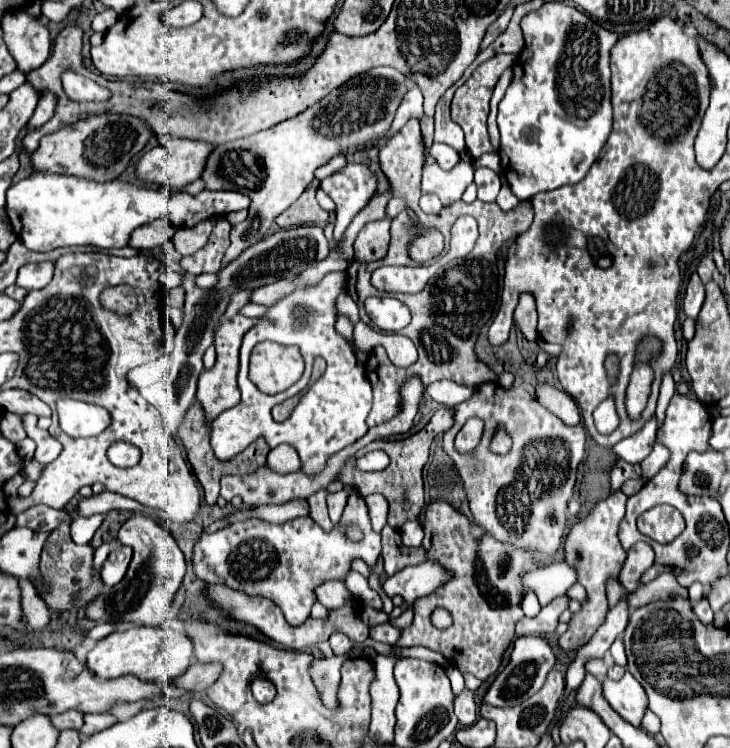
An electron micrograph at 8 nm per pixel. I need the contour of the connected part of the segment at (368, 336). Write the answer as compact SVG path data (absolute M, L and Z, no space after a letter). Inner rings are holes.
M363 322L355 324L355 328L353 328L353 340L355 340L355 346L361 352L365 352L365 354L371 352L375 346L383 346L383 334L375 332L373 328L369 328Z

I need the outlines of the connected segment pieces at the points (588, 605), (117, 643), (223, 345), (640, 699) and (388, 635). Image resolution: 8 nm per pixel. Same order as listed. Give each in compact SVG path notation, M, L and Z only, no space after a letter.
M621 490L613 492L609 498L597 502L591 512L571 528L565 538L565 562L569 566L575 566L577 582L587 590L587 600L581 602L581 610L571 616L567 632L559 636L559 646L563 652L575 652L583 648L597 632L597 628L605 622L605 616L609 612L607 580L617 578L625 562L625 552L621 550L621 544L617 540L617 528L625 516L625 502L627 496Z
M131 626L129 630L113 632L87 654L87 668L99 680L135 674L137 678L149 682L171 682L183 676L183 672L191 666L191 662L193 662L193 642L183 632L153 626Z
M235 314L231 320L223 320L219 324L219 330L215 332L215 348L217 348L217 362L211 370L205 370L199 376L199 388L197 388L197 400L201 402L207 420L217 418L221 412L237 406L241 402L241 392L237 386L237 370L239 370L239 346L243 334L257 322L257 318L245 318L241 314Z
M627 670L621 680L603 678L603 696L629 724L641 728L641 720L647 712L647 694L643 686Z
M379 624L370 628L370 637L377 642L385 644L395 644L395 638L399 638L399 630L393 628L391 624Z

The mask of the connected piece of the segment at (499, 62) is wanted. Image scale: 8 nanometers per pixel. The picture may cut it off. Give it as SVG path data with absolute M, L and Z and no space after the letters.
M495 54L491 60L483 62L473 74L471 78L457 88L455 92L455 98L451 102L451 118L463 128L465 132L465 144L466 150L477 160L481 158L483 154L493 154L497 152L493 146L491 146L491 140L489 140L489 132L487 132L487 114L489 114L489 100L493 94L493 88L497 84L497 80L501 78L503 72L513 66L515 62L515 56L513 54Z

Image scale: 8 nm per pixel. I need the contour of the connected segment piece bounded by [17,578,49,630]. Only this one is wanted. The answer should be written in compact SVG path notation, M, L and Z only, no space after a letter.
M17 578L21 586L21 604L23 604L23 622L27 628L39 630L49 622L49 610L43 600L37 596L33 584L29 580Z

